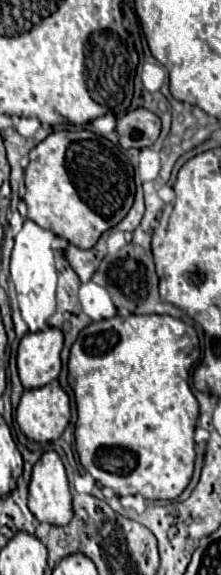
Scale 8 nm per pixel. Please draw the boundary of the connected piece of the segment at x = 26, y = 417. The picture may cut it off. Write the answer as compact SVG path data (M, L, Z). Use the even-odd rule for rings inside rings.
M59 381L23 391L17 407L17 423L21 431L37 443L59 439L69 423L69 417L69 397Z

